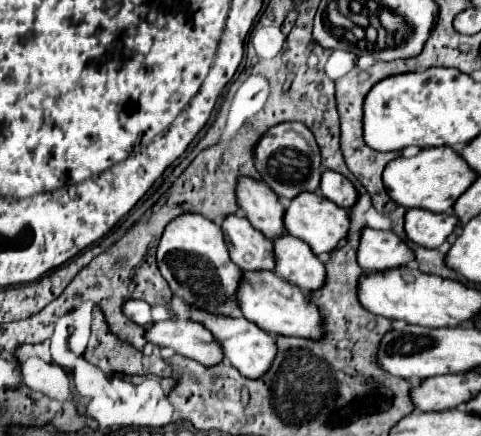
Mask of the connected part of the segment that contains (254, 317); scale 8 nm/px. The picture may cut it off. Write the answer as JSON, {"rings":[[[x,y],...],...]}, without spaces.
{"rings":[[[244,272],[244,276],[246,278],[240,282],[240,290],[236,296],[246,320],[252,320],[256,326],[260,326],[270,334],[296,336],[308,340],[324,338],[326,330],[324,330],[320,310],[296,286],[278,278],[274,272]]]}

